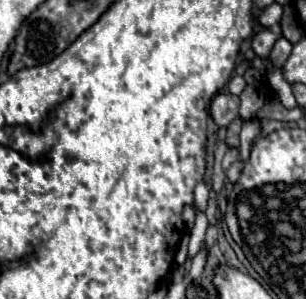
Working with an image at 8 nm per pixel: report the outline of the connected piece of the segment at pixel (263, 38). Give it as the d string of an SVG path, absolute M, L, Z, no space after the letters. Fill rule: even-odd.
M269 29L257 31L257 33L253 35L251 47L253 47L253 51L255 51L259 57L267 57L267 55L271 53L271 49L273 49L273 43L275 43L279 37L281 37L281 33L273 33L273 31L269 31Z

